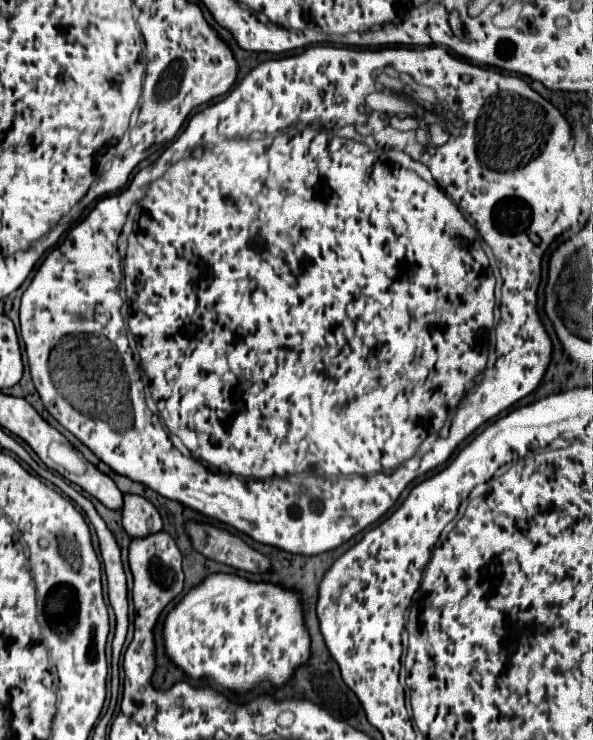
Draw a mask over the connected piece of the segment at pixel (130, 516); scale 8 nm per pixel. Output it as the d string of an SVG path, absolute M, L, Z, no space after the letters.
M135 494L125 496L125 508L121 510L121 514L123 514L123 528L131 538L157 534L163 530L163 522L157 508L141 496Z

